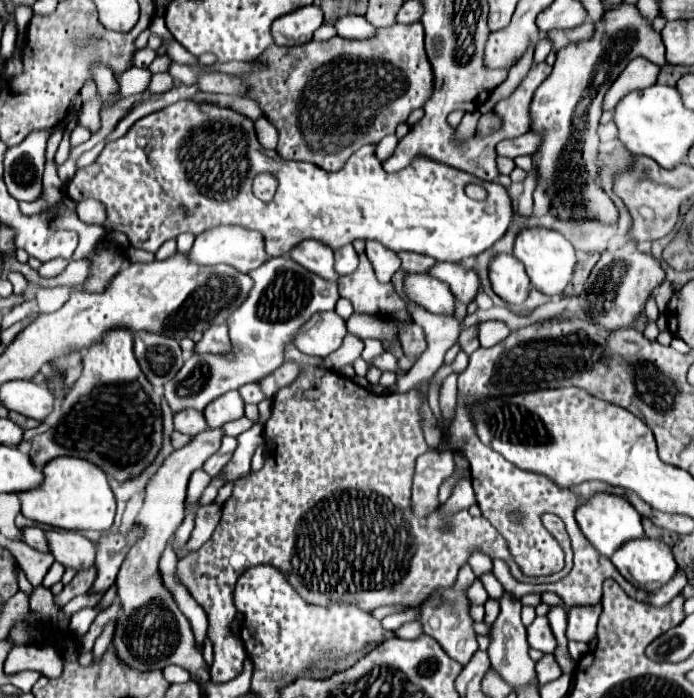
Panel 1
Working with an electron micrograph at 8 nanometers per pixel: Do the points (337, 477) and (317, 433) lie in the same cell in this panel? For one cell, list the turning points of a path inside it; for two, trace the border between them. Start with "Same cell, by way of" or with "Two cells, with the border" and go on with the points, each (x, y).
Same cell, by way of (325, 465), (315, 447)

